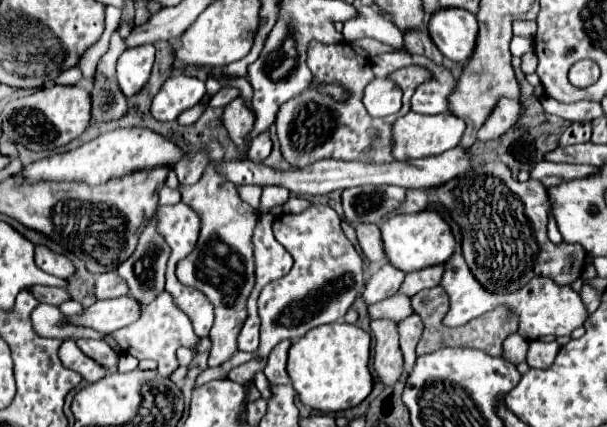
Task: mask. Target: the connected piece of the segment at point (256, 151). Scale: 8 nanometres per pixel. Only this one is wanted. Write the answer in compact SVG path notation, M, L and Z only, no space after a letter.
M261 132L249 144L249 160L265 160L271 154L271 138L269 132Z

